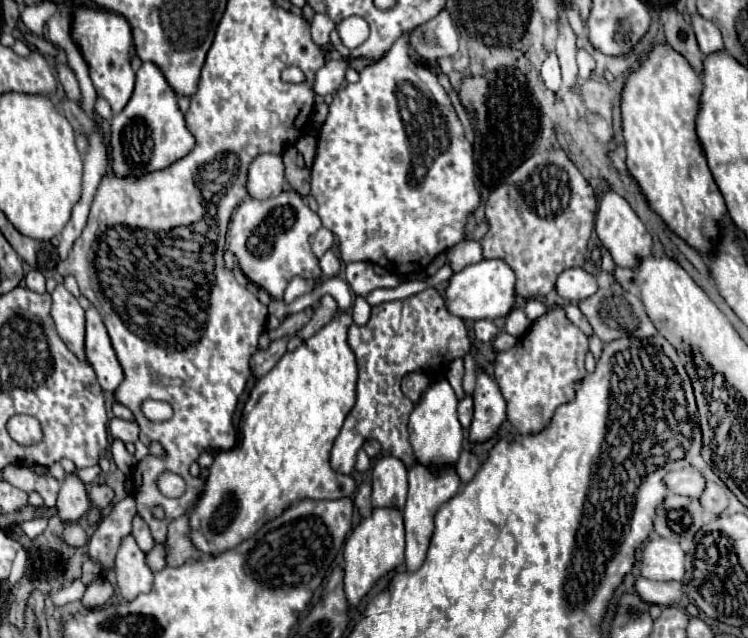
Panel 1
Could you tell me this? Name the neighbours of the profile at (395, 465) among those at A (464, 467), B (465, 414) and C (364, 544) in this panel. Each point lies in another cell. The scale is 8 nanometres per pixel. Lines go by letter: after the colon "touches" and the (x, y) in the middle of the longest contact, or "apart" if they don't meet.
A: apart
B: apart
C: touches (388, 507)

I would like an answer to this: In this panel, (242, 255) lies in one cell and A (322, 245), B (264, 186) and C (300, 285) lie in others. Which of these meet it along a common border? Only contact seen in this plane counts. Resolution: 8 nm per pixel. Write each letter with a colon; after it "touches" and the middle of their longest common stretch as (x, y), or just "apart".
A: touches (311, 243)
B: touches (264, 199)
C: touches (295, 277)

